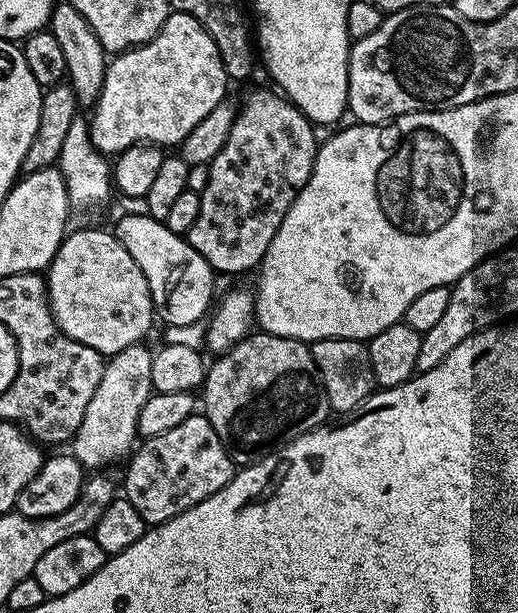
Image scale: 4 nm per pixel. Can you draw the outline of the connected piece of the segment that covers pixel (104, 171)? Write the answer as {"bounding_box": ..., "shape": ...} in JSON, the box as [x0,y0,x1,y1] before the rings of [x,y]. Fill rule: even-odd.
{"bounding_box":[57,116,113,234],"shape":[[[79,116],[71,122],[57,161],[58,170],[64,176],[68,188],[70,217],[65,225],[66,234],[88,229],[99,210],[113,196],[112,167],[108,157],[94,148],[88,121]]]}

